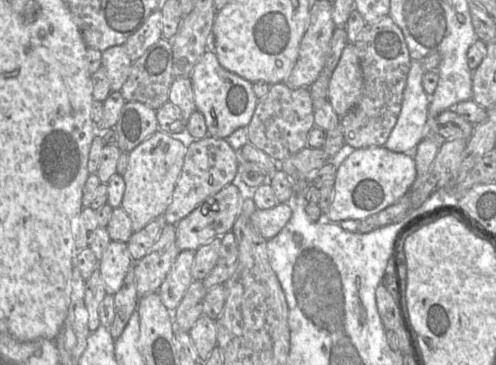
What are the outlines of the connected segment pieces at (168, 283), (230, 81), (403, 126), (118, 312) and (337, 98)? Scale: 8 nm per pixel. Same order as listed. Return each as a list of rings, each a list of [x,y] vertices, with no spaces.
[[[192,250],[181,251],[159,288],[162,303],[171,312],[178,307],[188,287],[194,281],[191,275],[194,254],[195,251]]]
[[[208,49],[194,66],[190,79],[196,110],[205,118],[208,135],[227,138],[238,128],[249,124],[258,102],[253,83],[223,68],[212,49]]]
[[[411,59],[402,108],[394,128],[383,145],[391,151],[404,153],[417,147],[426,136],[430,96],[423,88],[423,75],[421,62]]]
[[[132,266],[124,278],[121,288],[114,295],[115,316],[109,328],[113,339],[116,340],[123,333],[132,313],[137,310],[139,299]]]
[[[353,42],[344,47],[328,86],[328,101],[338,116],[347,114],[359,101],[363,74]]]

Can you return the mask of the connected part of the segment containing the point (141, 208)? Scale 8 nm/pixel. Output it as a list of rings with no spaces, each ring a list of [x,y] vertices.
[[[157,130],[129,152],[128,165],[123,174],[125,191],[121,207],[131,219],[133,232],[163,217],[182,171],[187,139],[186,135],[170,135]]]

